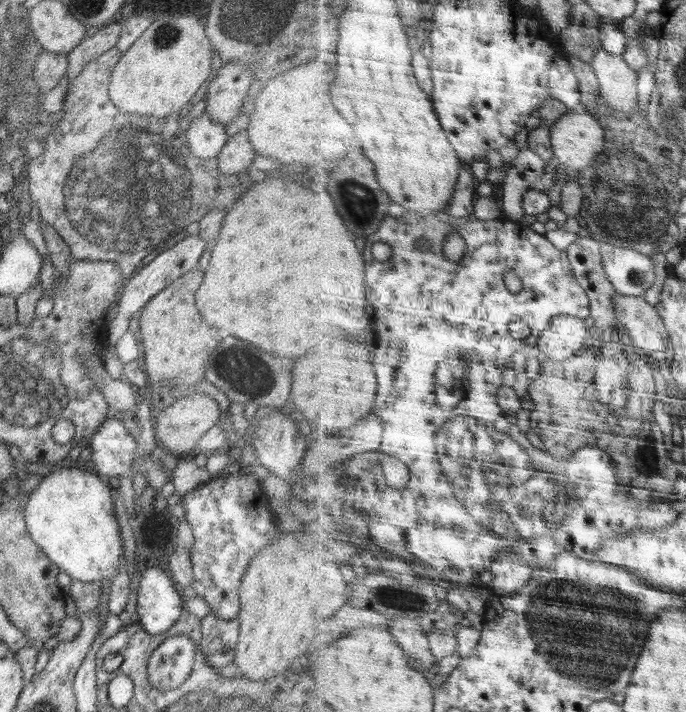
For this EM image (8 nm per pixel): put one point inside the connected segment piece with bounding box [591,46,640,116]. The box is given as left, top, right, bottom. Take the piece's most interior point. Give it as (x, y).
(619, 81)

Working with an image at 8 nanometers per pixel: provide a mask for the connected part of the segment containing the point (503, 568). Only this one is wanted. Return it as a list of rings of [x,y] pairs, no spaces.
[[[498,560],[493,564],[491,572],[494,574],[492,590],[497,596],[514,596],[532,580],[534,570],[525,561]]]

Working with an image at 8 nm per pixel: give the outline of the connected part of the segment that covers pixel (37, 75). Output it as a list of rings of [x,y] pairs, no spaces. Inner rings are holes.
[[[45,51],[38,56],[31,72],[40,92],[46,94],[67,74],[68,55]]]

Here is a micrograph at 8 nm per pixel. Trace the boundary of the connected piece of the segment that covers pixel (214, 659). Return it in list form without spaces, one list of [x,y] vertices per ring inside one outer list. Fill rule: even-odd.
[[[210,613],[201,620],[201,633],[198,649],[203,652],[203,659],[206,663],[218,671],[233,662],[239,639],[238,619],[224,620]]]

